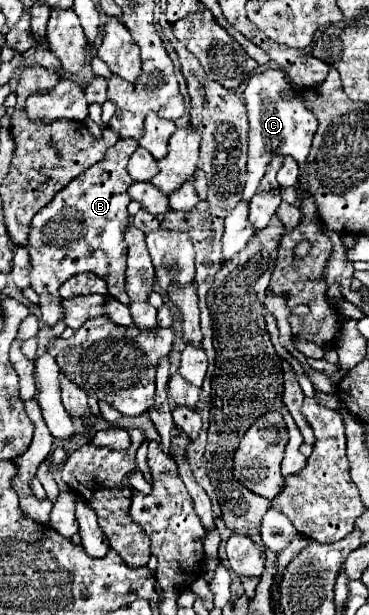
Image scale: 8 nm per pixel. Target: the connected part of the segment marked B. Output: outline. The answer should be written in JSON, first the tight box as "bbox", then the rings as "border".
{"bbox":[30,138,138,326],"border":[[[120,138],[112,148],[106,150],[104,160],[88,168],[84,174],[74,178],[64,186],[50,204],[46,204],[30,224],[30,260],[32,260],[32,290],[40,296],[42,322],[54,326],[64,320],[60,310],[60,292],[58,288],[72,276],[90,272],[108,282],[108,294],[118,302],[128,306],[126,284],[126,256],[128,246],[124,242],[124,230],[130,222],[128,204],[128,186],[132,184],[130,174],[126,172],[128,158],[138,148],[134,138]]]}

